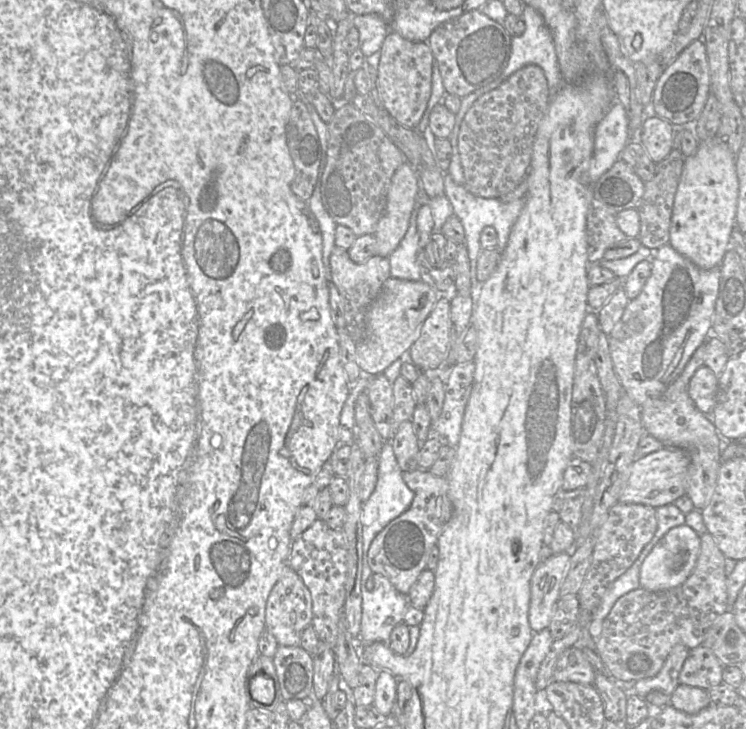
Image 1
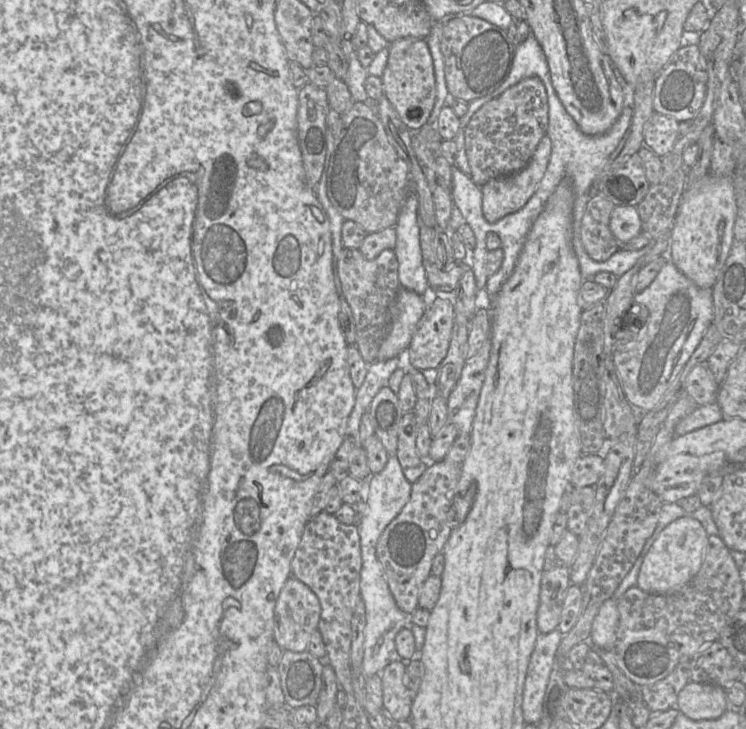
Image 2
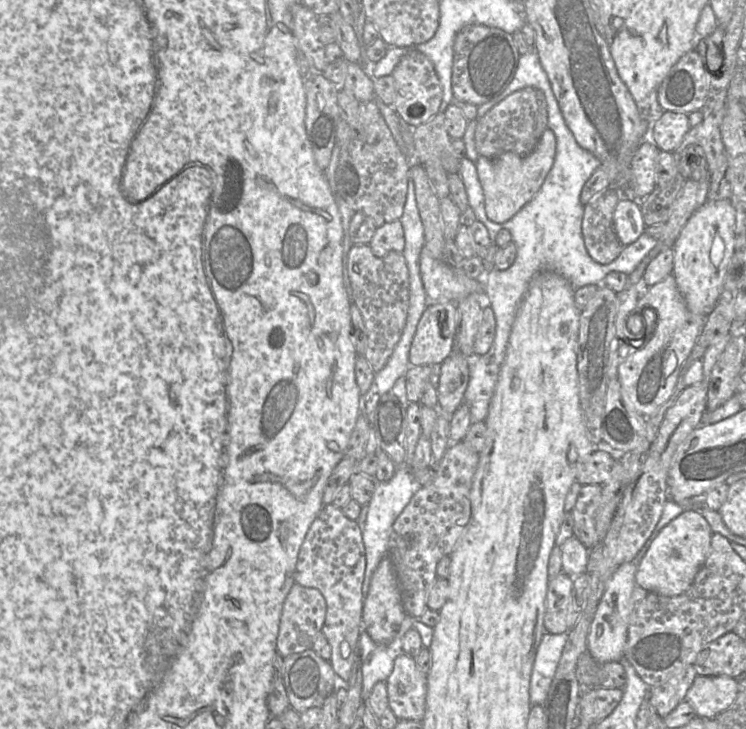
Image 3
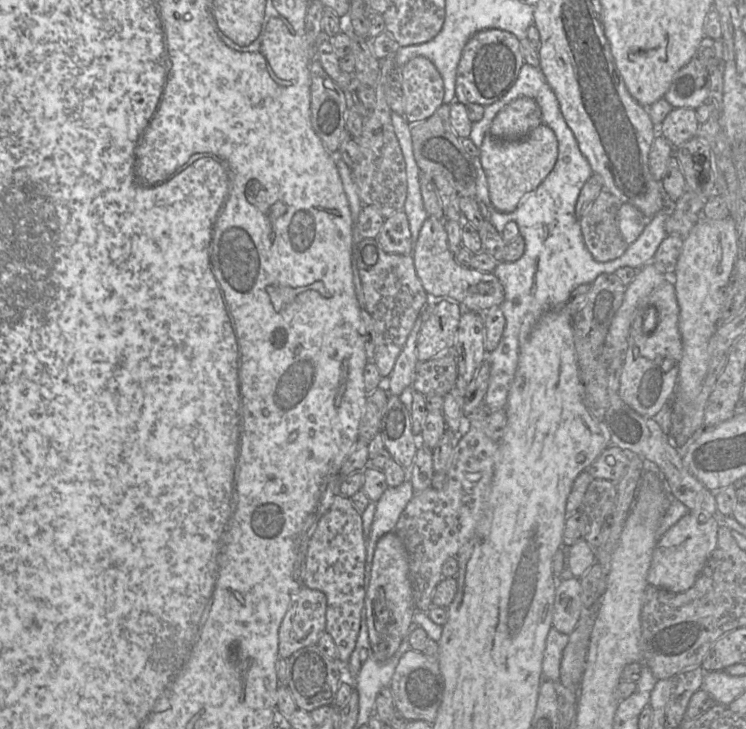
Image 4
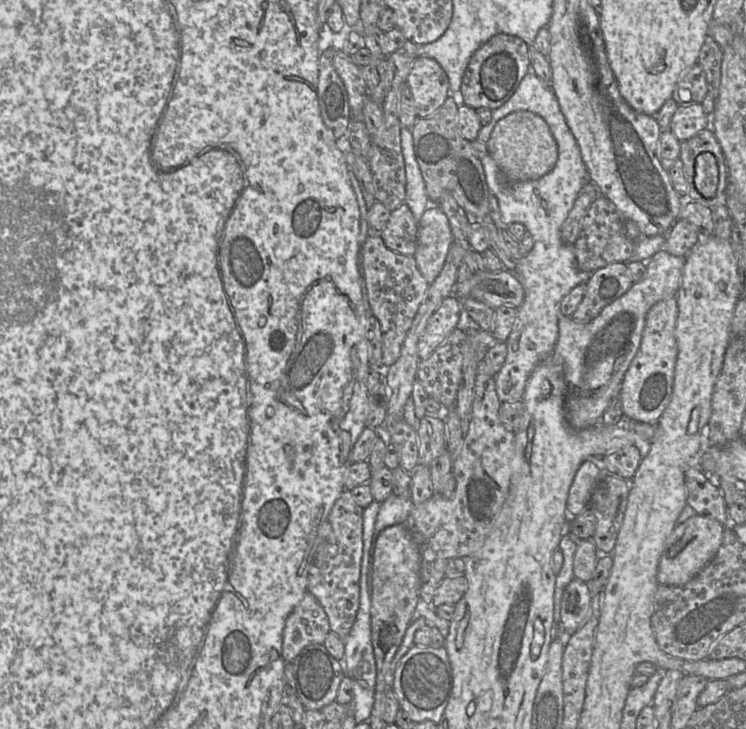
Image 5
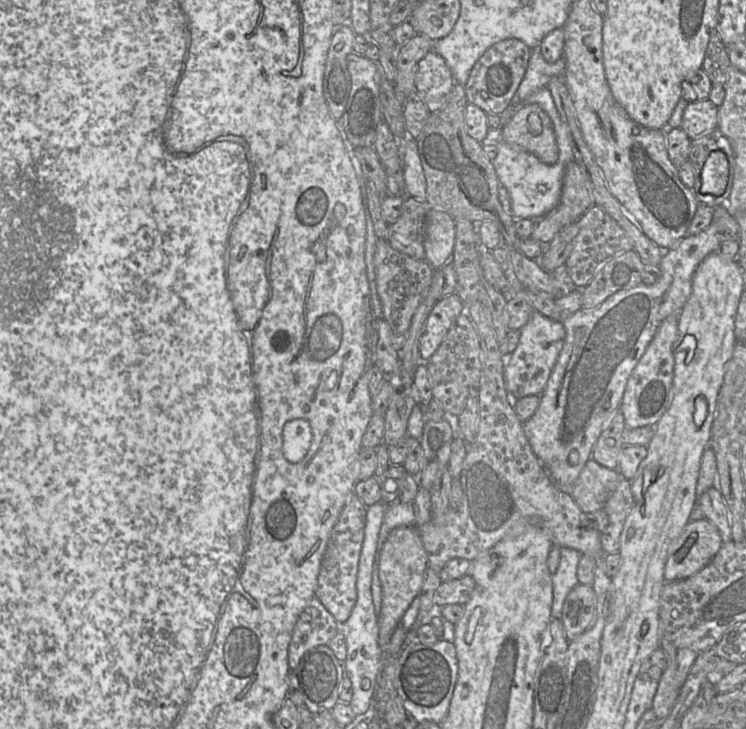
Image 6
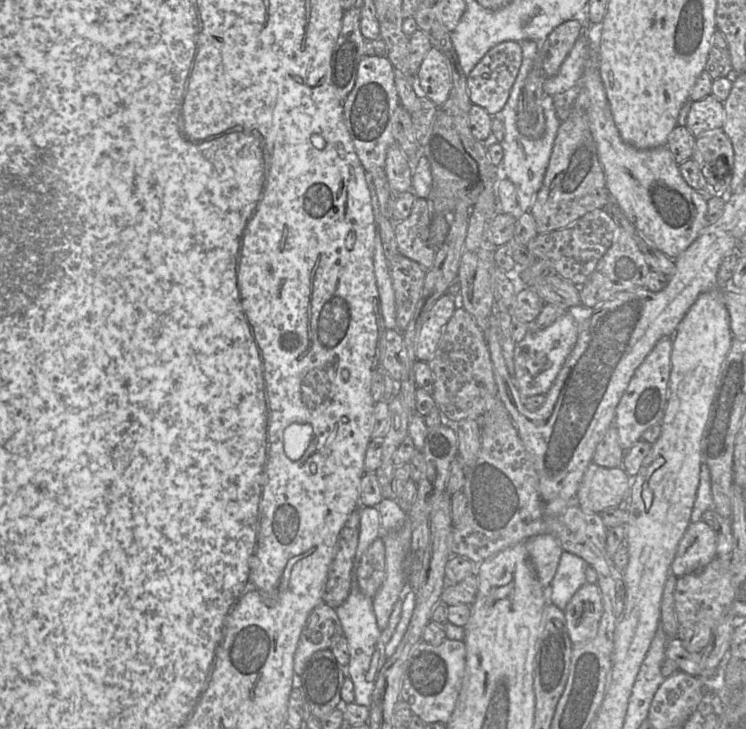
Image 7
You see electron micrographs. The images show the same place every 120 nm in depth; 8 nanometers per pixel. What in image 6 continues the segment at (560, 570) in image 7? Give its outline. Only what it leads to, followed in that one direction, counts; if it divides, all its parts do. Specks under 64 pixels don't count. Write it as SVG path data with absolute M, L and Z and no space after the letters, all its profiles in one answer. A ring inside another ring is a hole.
M560 547L560 563L552 576L553 602L551 616L554 619L561 619L566 597L579 584L577 567L580 558L581 553L578 551Z

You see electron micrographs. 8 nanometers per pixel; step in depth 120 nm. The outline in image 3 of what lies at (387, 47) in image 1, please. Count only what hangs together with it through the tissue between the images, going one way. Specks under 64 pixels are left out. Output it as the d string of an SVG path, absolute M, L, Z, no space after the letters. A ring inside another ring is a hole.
M411 49L401 58L391 75L396 89L396 99L392 107L402 121L410 127L416 127L439 113L443 96L442 87L434 65L426 55Z

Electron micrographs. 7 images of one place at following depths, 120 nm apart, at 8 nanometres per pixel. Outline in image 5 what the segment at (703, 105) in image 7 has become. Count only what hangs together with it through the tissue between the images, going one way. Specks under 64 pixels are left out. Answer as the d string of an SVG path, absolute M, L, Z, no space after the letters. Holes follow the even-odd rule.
M701 103L678 106L671 118L669 130L680 141L686 141L701 130L710 128L711 116L706 114Z

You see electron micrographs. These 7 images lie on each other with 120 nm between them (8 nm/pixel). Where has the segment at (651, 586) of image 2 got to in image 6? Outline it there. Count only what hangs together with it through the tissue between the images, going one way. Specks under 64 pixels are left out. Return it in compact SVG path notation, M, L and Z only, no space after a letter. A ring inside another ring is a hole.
M707 518L690 521L669 547L664 568L666 582L698 573L714 558L722 544L718 528Z

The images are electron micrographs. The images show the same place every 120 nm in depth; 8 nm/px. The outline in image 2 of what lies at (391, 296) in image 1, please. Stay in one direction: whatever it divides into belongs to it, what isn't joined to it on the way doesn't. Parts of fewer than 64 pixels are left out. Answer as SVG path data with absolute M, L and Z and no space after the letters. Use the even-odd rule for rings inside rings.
M400 286L391 309L391 326L380 345L377 361L394 358L409 347L426 310L421 295Z

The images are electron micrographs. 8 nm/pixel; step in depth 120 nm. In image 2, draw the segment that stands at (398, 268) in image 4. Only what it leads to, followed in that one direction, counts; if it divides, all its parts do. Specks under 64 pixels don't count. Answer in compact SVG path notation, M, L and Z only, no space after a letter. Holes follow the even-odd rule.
M344 247L337 266L342 292L355 321L355 345L368 365L379 362L378 350L390 329L391 309L400 289L396 254L393 249L385 249L375 259L367 260L359 249Z

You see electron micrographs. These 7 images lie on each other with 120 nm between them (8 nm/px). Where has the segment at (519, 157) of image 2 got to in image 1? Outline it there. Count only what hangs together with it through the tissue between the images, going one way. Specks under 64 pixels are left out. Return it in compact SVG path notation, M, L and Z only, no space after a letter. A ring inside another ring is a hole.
M529 64L514 72L499 87L478 98L465 114L458 135L464 187L473 195L500 198L513 191L530 166L533 143L549 105L543 70Z

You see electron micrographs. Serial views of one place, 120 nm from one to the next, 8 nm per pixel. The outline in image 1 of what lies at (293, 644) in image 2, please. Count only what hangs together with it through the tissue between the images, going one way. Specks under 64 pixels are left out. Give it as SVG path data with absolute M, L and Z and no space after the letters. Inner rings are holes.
M289 564L270 590L265 607L265 629L275 637L278 646L300 646L302 631L312 626L312 598L297 573Z

